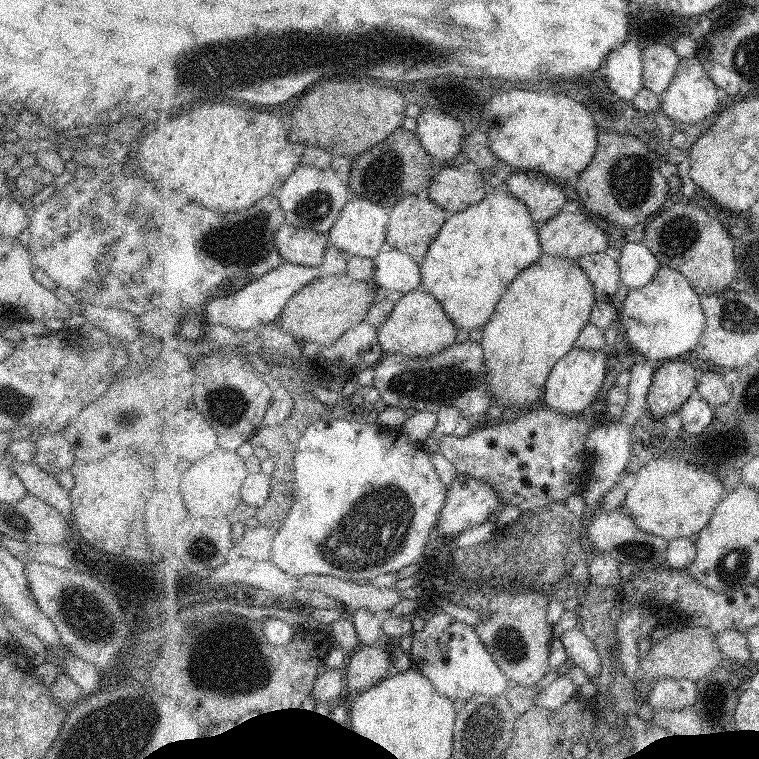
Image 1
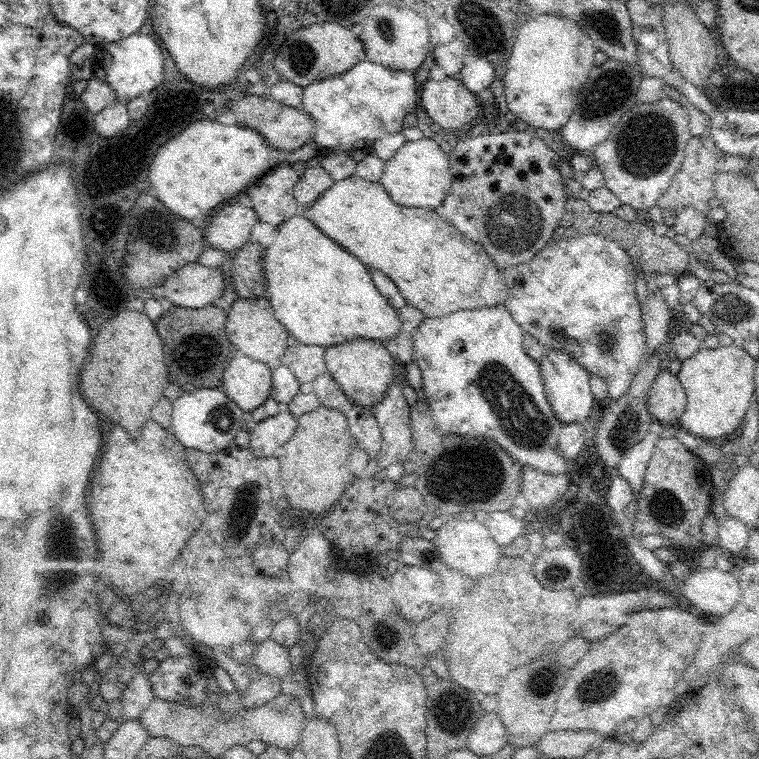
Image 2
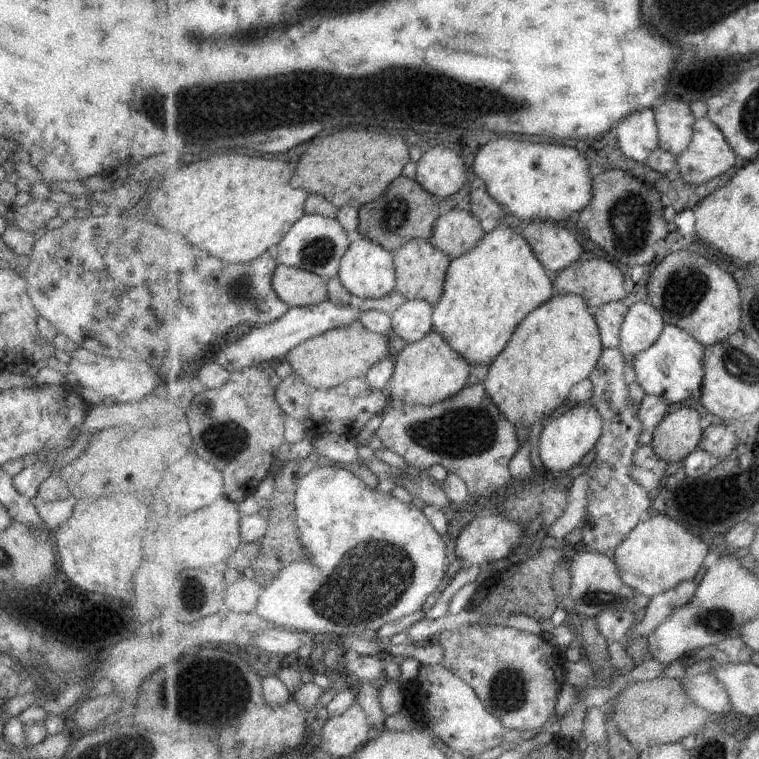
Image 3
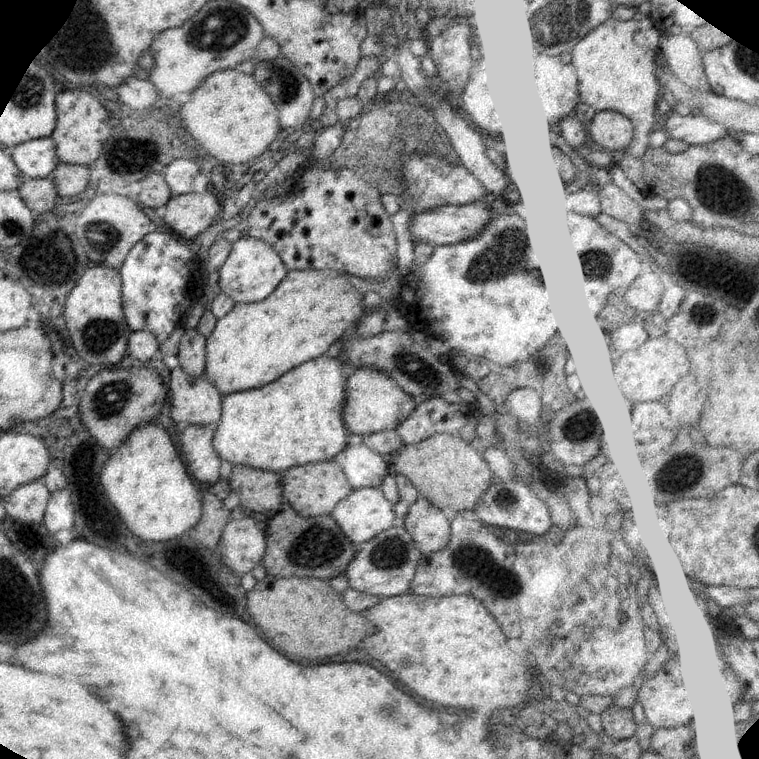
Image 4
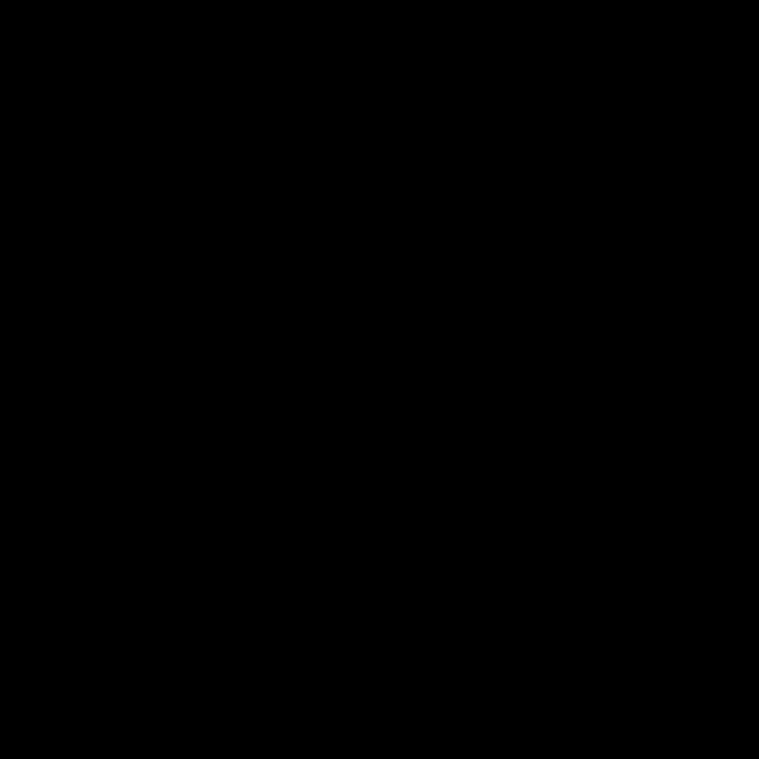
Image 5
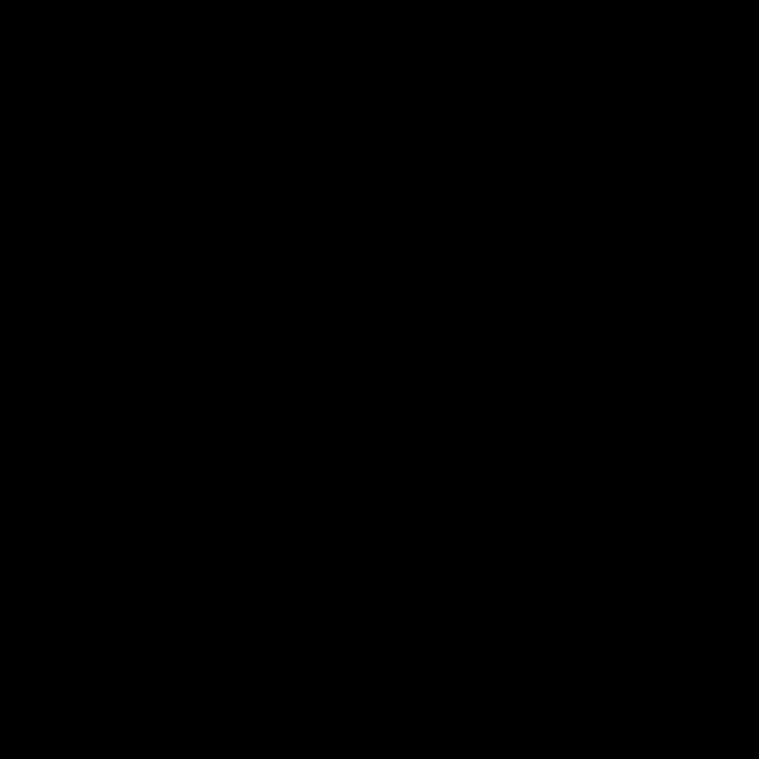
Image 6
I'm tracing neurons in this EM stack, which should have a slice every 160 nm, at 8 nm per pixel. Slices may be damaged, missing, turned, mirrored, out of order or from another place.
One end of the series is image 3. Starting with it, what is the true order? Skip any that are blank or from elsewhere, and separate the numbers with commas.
3, 1, 4, 2

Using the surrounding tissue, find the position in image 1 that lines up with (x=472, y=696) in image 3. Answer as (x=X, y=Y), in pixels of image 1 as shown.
(x=473, y=647)

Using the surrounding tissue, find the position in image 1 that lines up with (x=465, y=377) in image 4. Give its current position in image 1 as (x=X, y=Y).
(x=349, y=398)

